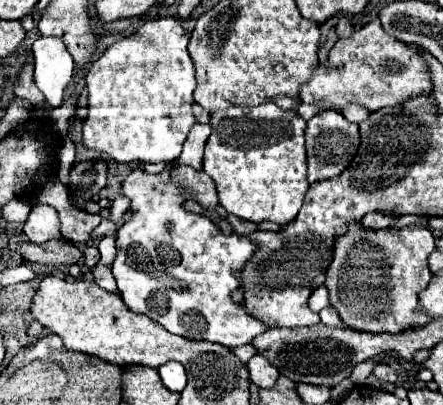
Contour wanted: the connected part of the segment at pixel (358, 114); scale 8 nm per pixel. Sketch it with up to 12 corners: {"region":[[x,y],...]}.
{"region":[[359,104],[341,108],[349,122],[363,122],[371,112]]}

